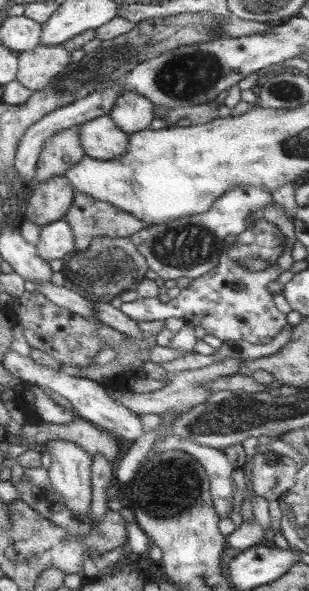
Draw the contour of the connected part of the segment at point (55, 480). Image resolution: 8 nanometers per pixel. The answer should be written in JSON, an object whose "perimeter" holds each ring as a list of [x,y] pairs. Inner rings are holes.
{"perimeter":[[[55,439],[47,441],[48,452],[51,456],[51,466],[48,475],[53,488],[64,498],[67,510],[75,520],[86,523],[92,508],[92,455],[77,443]]]}

